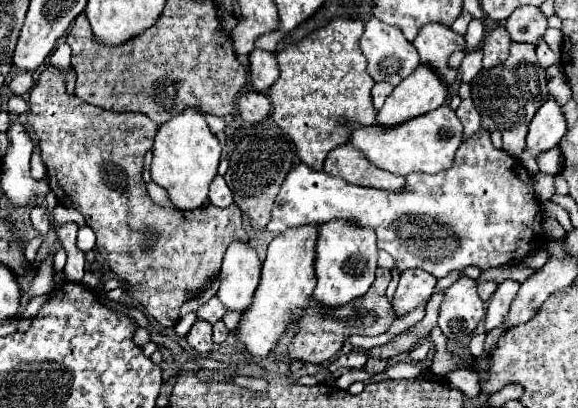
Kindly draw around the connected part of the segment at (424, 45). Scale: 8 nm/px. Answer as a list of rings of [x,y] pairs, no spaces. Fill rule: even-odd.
[[[425,24],[419,36],[413,40],[413,46],[419,52],[421,64],[429,64],[429,68],[435,70],[441,82],[451,86],[455,80],[455,70],[449,68],[447,62],[455,50],[463,50],[465,38],[455,34],[451,28],[439,24]]]

